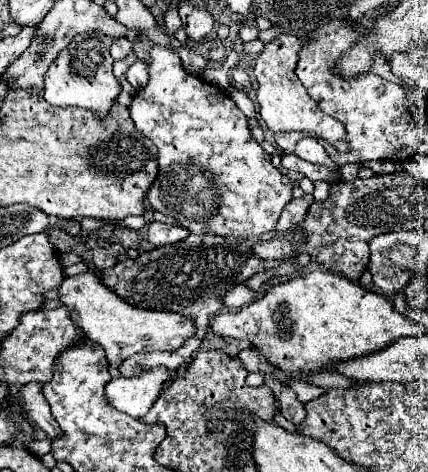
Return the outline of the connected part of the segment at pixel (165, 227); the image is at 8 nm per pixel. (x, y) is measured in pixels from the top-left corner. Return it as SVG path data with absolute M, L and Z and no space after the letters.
M151 222L149 224L149 242L153 246L165 246L165 244L175 244L183 238L189 236L187 228L181 226L169 226L169 224L161 224L161 222Z

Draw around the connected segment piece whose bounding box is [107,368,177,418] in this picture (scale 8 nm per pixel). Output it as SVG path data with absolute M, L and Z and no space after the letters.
M149 368L147 372L133 378L113 378L107 386L107 398L111 406L133 418L141 418L149 412L153 402L159 398L163 384L177 376L177 370Z

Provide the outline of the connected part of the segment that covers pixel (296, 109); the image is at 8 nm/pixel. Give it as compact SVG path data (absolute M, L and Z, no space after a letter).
M279 34L273 42L265 46L265 50L259 54L257 64L255 64L255 80L257 80L257 104L259 104L259 114L267 128L271 132L309 132L331 146L339 152L349 152L349 144L345 140L345 126L335 120L333 116L325 114L319 104L307 94L299 78L295 76L295 66L297 66L297 54L301 50L303 42L291 34Z

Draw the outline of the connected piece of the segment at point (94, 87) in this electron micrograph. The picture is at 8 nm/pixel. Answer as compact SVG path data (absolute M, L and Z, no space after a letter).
M75 36L75 40L59 52L45 72L45 100L53 106L79 106L105 116L121 92L117 78L113 76L113 58L109 48L113 44L111 36Z

